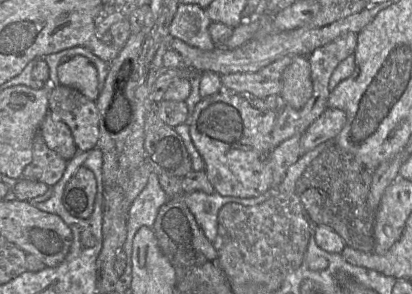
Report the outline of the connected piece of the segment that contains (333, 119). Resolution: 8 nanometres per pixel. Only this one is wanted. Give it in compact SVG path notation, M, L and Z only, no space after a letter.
M327 108L302 134L301 153L307 153L318 145L336 139L347 121L346 113L337 108Z

